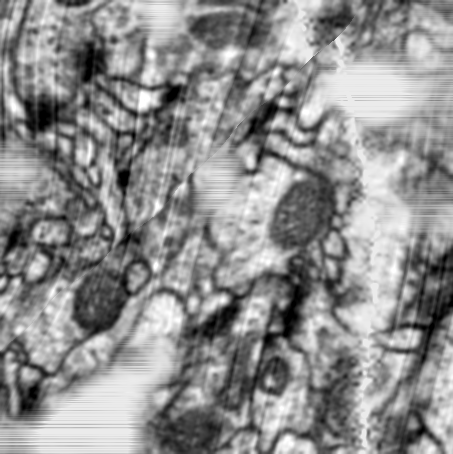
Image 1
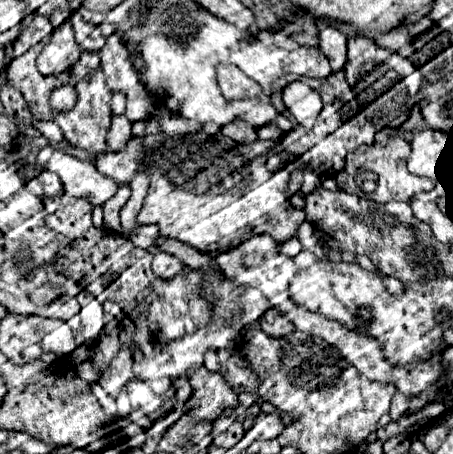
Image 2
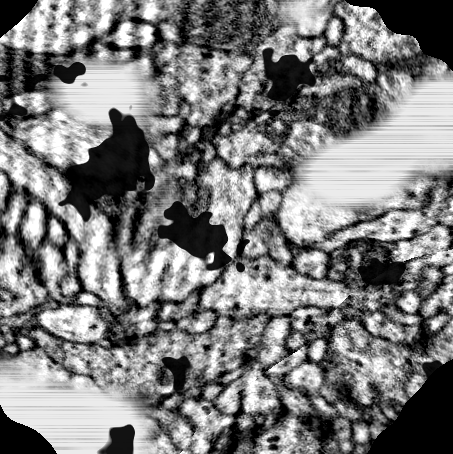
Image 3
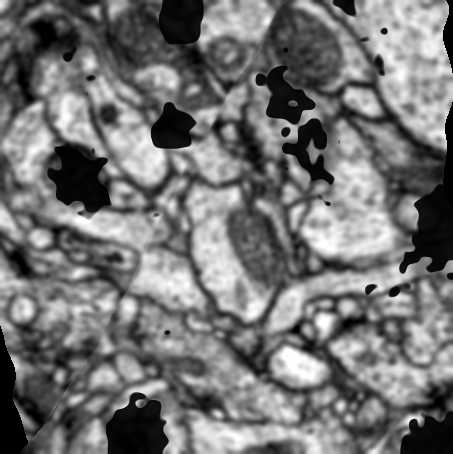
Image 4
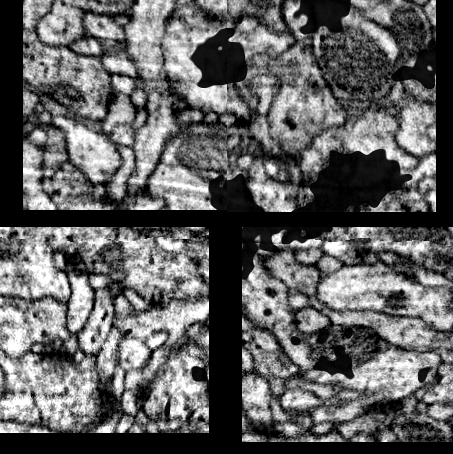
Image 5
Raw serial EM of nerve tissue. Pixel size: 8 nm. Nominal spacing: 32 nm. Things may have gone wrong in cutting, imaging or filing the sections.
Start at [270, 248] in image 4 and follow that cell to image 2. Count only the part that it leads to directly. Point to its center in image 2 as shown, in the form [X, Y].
[213, 195]

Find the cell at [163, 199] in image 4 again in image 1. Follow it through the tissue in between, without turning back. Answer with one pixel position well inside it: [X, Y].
[155, 264]

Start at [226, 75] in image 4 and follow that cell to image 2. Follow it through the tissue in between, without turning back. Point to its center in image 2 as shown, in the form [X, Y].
[374, 174]

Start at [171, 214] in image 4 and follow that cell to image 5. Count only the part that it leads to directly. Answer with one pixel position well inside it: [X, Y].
[328, 265]

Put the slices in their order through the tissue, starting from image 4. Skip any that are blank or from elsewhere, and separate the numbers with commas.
4, 3, 5, 1, 2

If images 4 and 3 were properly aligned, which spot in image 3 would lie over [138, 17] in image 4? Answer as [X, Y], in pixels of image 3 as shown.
[365, 99]

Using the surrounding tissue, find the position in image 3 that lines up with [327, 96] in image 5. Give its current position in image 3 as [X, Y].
[222, 55]

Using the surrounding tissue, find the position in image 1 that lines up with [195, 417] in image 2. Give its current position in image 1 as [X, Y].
[68, 204]

